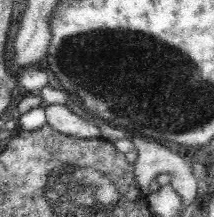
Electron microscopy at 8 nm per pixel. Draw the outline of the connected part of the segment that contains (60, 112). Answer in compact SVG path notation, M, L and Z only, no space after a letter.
M59 104L47 105L44 108L44 115L47 125L54 131L79 139L99 139L99 127L92 121L87 121L79 115L75 115L66 106Z

